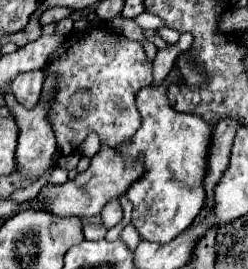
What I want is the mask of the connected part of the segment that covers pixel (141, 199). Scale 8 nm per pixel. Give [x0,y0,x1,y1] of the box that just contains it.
[116,67,214,243]

